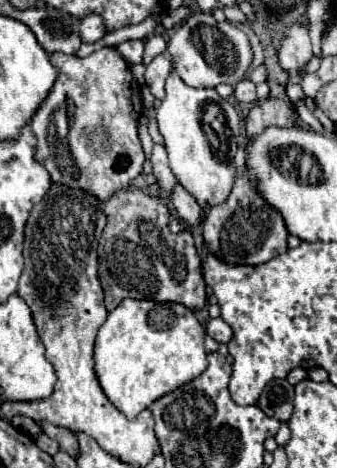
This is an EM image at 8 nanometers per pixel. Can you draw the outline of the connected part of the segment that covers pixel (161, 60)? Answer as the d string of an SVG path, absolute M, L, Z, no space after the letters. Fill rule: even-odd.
M158 55L148 67L146 67L146 73L144 73L144 79L146 79L146 85L150 89L150 93L162 101L164 99L164 81L168 77L172 69L172 63L166 55Z

